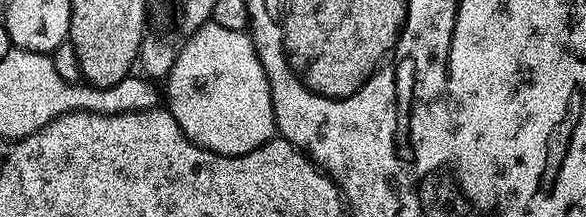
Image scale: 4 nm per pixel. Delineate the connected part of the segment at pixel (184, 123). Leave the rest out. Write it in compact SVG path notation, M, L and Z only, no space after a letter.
M212 21L197 27L191 34L186 44L177 51L175 64L164 82L166 108L178 120L180 130L197 146L220 155L245 155L271 141L277 133L272 89L251 35L219 27Z

